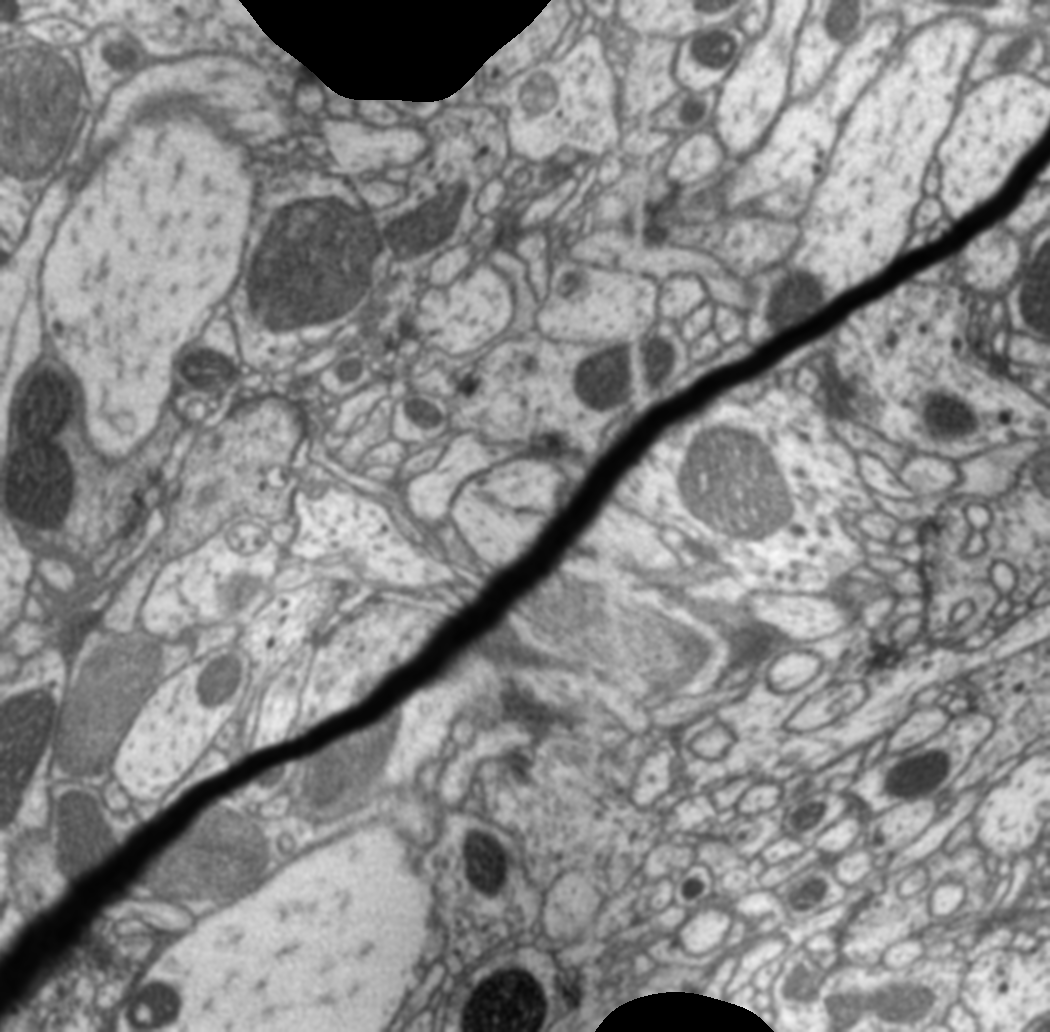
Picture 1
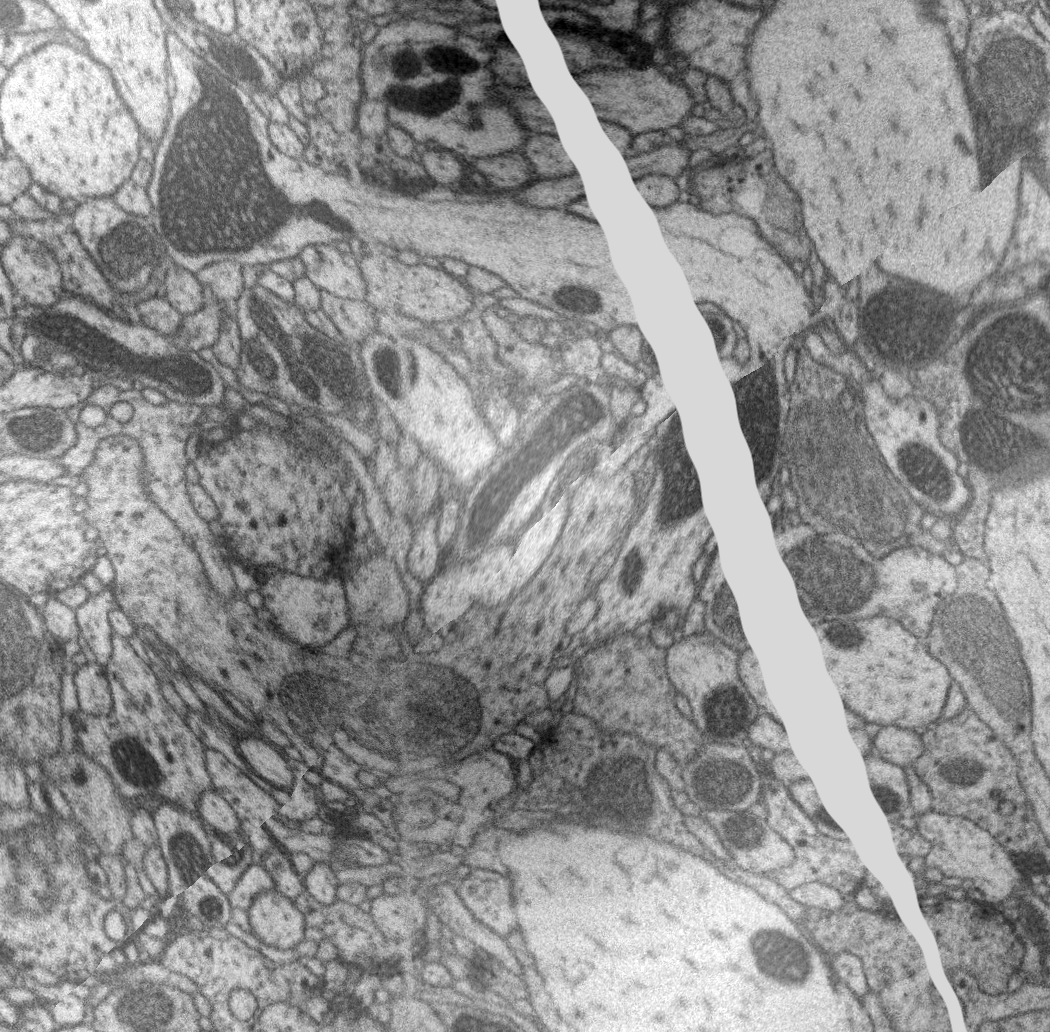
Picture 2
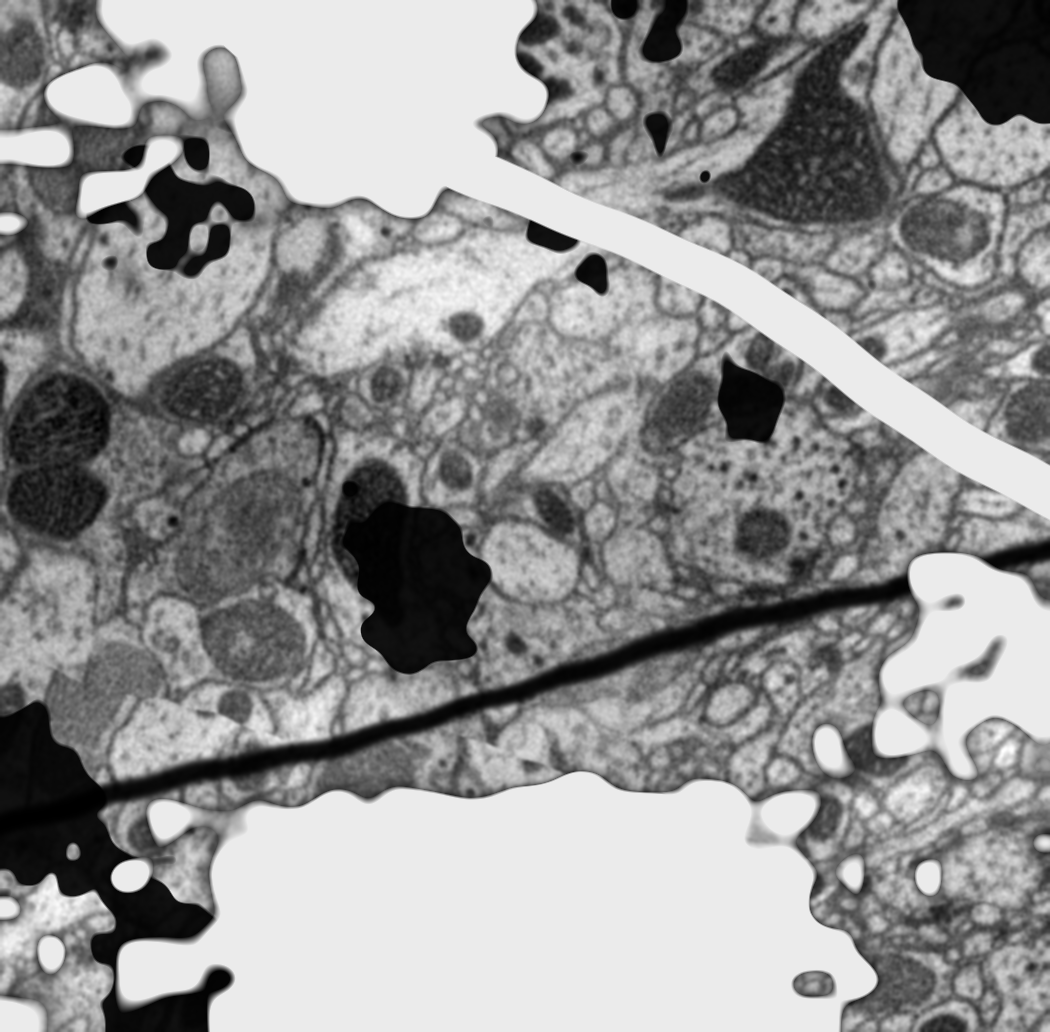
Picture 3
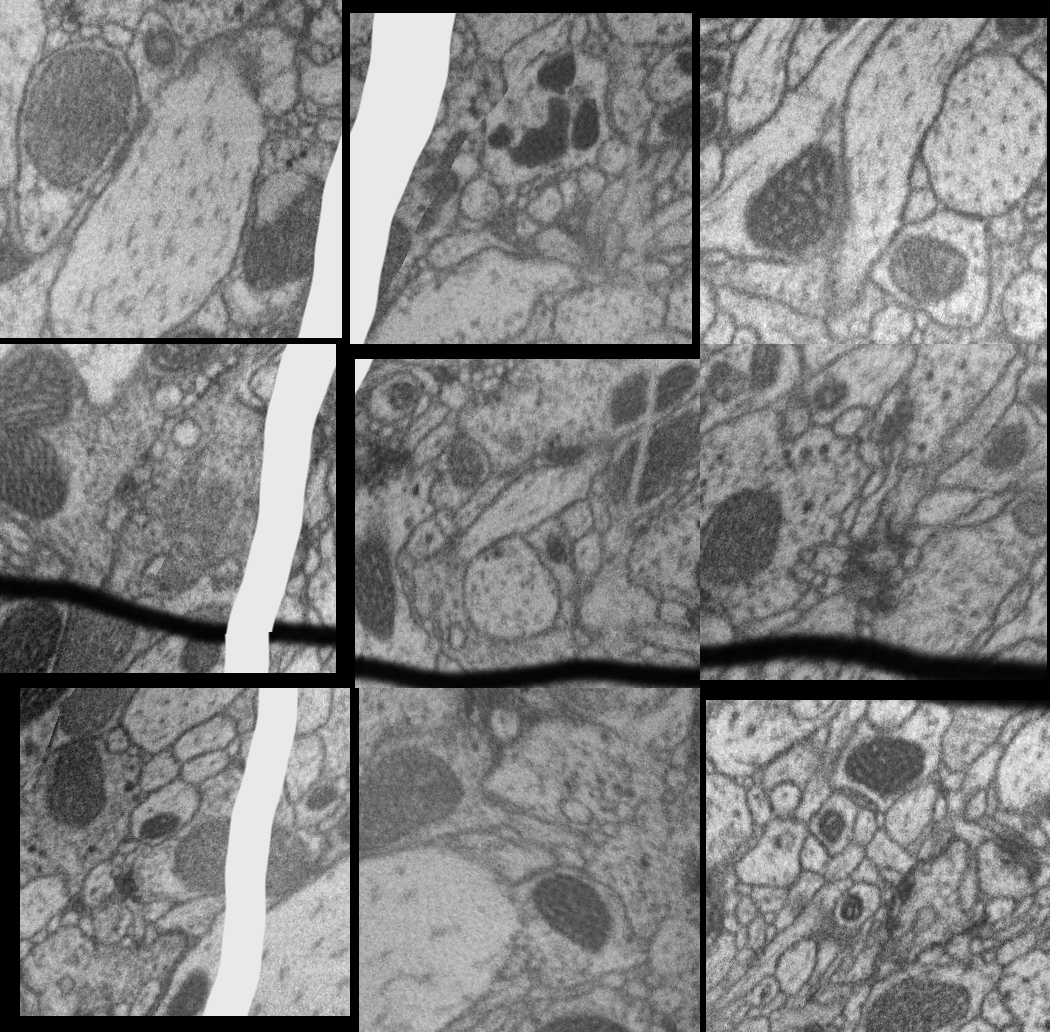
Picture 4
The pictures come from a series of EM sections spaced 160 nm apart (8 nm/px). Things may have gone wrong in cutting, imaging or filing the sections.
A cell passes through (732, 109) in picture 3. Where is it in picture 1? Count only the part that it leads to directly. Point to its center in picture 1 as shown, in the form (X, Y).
(697, 157)

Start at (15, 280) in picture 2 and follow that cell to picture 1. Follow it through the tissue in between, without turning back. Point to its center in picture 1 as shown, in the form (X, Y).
(988, 259)

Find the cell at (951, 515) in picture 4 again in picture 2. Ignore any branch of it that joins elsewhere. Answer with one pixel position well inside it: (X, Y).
(44, 470)

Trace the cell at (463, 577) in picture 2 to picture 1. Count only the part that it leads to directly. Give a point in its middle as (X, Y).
(505, 523)

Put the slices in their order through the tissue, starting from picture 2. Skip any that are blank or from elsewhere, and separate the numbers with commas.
2, 3, 4, 1

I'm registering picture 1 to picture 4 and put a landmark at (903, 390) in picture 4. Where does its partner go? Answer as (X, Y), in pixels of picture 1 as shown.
(867, 350)

